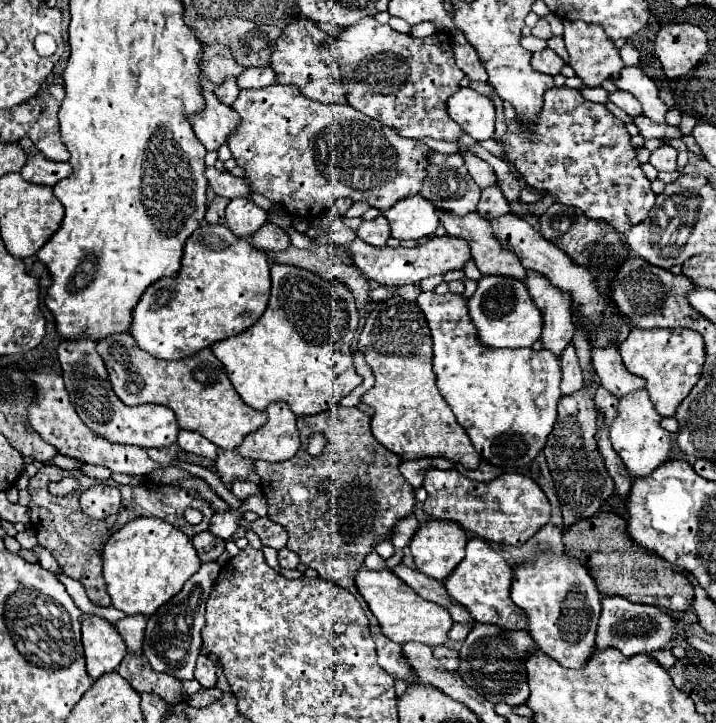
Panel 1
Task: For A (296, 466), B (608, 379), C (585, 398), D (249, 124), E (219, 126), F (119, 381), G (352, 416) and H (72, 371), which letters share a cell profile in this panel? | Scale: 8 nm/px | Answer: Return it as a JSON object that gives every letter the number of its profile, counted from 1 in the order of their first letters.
{"A":1,"B":2,"C":3,"D":4,"E":5,"F":6,"G":1,"H":7}

